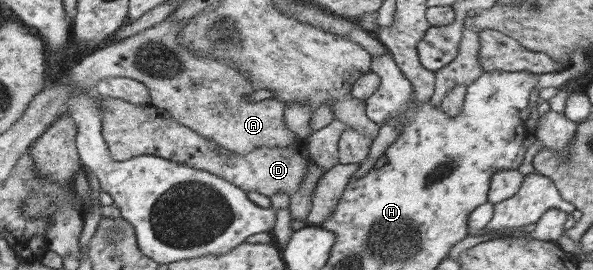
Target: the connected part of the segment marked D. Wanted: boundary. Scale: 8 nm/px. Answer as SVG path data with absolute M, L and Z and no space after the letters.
M105 97L101 101L103 112L100 115L100 134L109 148L109 156L117 161L123 162L129 157L139 155L158 156L175 163L187 165L194 169L205 170L213 173L221 178L228 180L229 183L237 186L237 188L247 191L257 191L257 193L265 196L273 196L273 194L295 194L295 190L299 190L301 182L303 182L303 174L309 170L309 166L313 166L314 162L311 155L305 148L305 142L300 138L299 143L289 144L287 147L255 147L253 152L245 154L219 153L215 147L209 145L208 139L197 134L195 131L178 123L169 113L162 108L149 105L133 105L121 99Z

